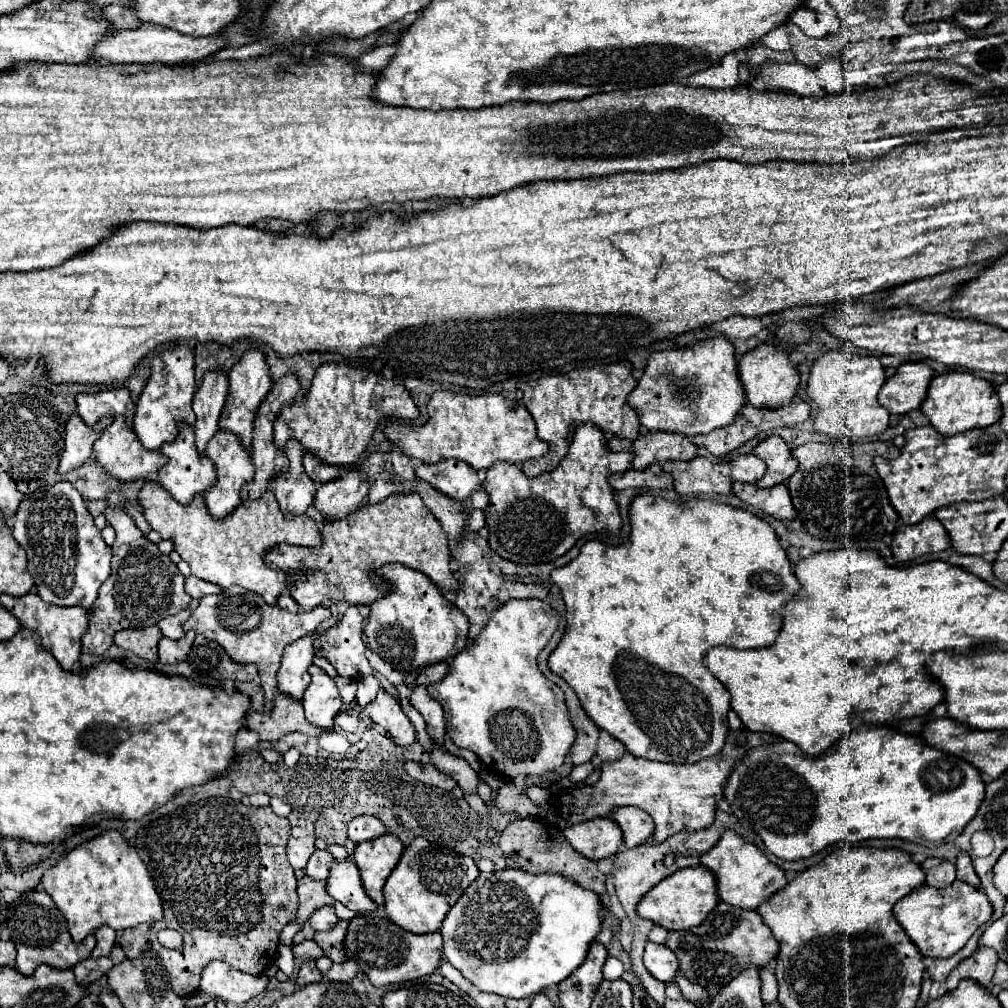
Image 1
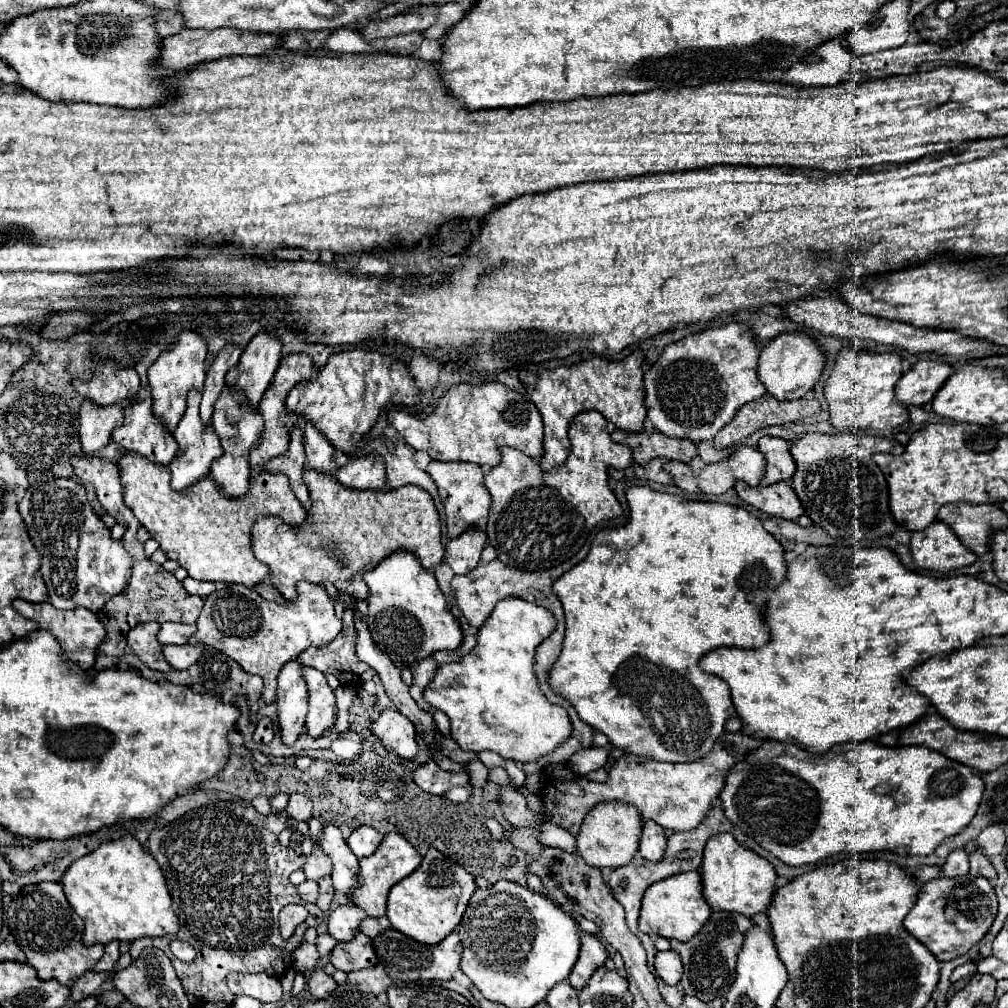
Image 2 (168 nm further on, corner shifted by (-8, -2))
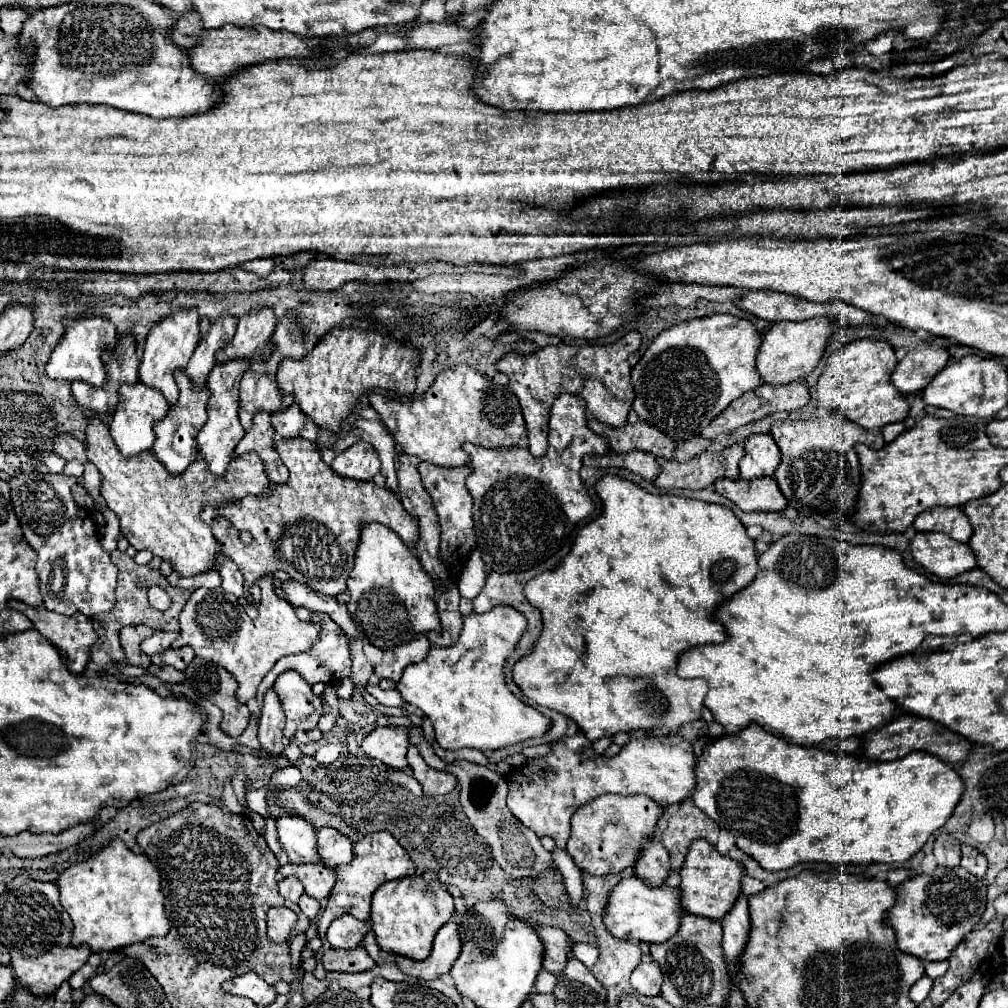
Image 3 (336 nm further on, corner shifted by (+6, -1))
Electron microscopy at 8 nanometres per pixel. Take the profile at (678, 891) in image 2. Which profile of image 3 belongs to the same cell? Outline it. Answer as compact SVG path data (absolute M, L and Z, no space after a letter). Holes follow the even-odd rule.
M636 875L622 879L612 895L608 895L608 909L604 911L606 929L618 937L628 941L644 941L644 943L664 943L668 941L678 925L680 925L680 889L664 887L648 887Z

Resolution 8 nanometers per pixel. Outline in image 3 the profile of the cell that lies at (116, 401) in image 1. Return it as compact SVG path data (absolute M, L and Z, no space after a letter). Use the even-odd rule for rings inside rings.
M86 315L86 317L66 317L64 325L66 325L64 337L58 341L56 349L50 355L50 361L46 365L48 377L66 379L66 381L82 379L94 387L100 387L106 379L106 371L104 371L104 363L102 363L100 355L104 353L104 349L110 349L112 345L116 345L114 323L108 321L106 317Z

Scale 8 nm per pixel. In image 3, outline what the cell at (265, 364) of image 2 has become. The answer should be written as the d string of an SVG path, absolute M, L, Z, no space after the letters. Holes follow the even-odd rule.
M260 309L250 311L238 319L236 335L232 341L216 353L216 363L226 363L230 359L254 359L258 355L264 355L268 339L272 337L276 329L276 315L274 309Z

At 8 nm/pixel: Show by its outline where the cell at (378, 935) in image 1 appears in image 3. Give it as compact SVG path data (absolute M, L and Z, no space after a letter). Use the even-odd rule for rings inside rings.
M452 919L434 937L434 947L428 959L424 961L412 961L408 957L396 957L396 963L400 969L412 977L418 979L438 979L440 975L448 973L452 969L452 963L460 955L462 943L458 935L458 923Z

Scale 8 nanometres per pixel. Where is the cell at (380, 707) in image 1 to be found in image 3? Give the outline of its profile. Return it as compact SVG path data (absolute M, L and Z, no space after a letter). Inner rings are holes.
M376 727L370 735L364 737L360 747L372 759L378 759L392 769L404 771L408 769L408 745L408 731L404 727Z

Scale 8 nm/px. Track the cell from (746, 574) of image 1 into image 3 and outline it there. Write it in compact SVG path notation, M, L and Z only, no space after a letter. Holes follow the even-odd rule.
M606 475L596 483L596 493L602 501L602 513L588 525L584 525L570 549L570 553L564 557L564 561L552 569L536 575L532 581L526 583L524 595L528 597L528 603L540 609L542 613L542 633L532 647L532 653L526 653L520 661L512 667L512 681L520 687L520 691L534 703L544 705L548 709L554 709L578 723L578 727L586 733L590 741L596 741L600 737L610 737L620 731L634 731L634 729L650 729L656 735L668 735L674 733L682 723L700 719L700 711L704 707L704 697L708 691L708 685L704 679L680 679L676 675L676 659L684 649L690 649L694 645L704 643L722 643L726 641L726 631L720 623L712 619L714 609L722 603L722 599L728 599L738 589L748 585L756 571L756 549L754 541L746 535L744 525L738 521L738 517L722 505L710 505L704 501L688 499L688 497L676 497L676 495L652 495L638 487L636 483L622 479L618 475Z

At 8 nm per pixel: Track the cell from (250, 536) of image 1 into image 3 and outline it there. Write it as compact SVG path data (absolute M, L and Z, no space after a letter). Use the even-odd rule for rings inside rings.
M92 417L86 425L86 455L88 461L102 473L100 495L106 505L120 519L120 533L136 549L150 549L162 561L170 561L172 569L190 577L216 569L218 543L210 533L210 527L200 519L200 505L220 505L246 495L268 493L270 481L264 465L256 453L234 457L224 477L216 477L204 459L196 459L184 473L172 477L152 451L136 457L124 457L108 433L108 425L102 417Z

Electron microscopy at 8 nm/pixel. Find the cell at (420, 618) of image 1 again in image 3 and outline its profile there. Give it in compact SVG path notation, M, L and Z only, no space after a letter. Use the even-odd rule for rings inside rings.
M362 525L354 569L348 577L348 591L352 597L348 611L360 627L362 637L382 651L394 649L418 633L440 631L434 579L422 569L416 553L386 525Z

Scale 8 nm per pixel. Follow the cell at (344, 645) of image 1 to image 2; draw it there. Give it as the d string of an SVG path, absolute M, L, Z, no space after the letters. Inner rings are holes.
M346 608L344 618L342 618L342 632L326 646L310 648L310 650L302 652L298 656L298 660L304 666L312 666L324 674L328 674L328 672L336 674L342 684L360 686L360 684L364 684L366 676L368 676L368 680L372 680L374 670L370 666L362 664L362 660L358 658L358 654L354 650L354 638L356 638L354 612L350 608Z

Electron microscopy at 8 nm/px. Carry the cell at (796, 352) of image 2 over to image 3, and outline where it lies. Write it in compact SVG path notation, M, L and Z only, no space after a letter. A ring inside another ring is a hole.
M814 317L798 323L792 323L792 321L774 323L772 329L764 333L762 345L756 357L756 367L760 371L762 381L782 385L782 383L792 383L808 377L808 373L818 365L826 349L826 343L830 341L834 331L836 327L832 325L832 321L824 321L824 317Z

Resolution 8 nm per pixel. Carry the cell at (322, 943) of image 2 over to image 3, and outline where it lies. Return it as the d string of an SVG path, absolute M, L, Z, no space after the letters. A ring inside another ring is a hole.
M386 831L364 835L360 841L354 843L352 851L354 851L354 859L346 865L336 867L338 881L332 889L332 895L328 899L328 905L322 913L322 917L318 919L318 937L322 941L324 941L324 935L326 935L326 929L330 927L330 923L336 917L342 917L344 913L350 913L360 921L370 921L370 901L372 901L374 891L388 881L412 877L416 873L416 867L414 867L412 859L408 857L408 851Z

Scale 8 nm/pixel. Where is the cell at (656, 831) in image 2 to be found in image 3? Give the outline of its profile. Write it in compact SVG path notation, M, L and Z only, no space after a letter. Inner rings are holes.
M650 839L636 863L634 875L644 883L648 883L648 887L662 887L668 873L670 873L668 851L662 847L662 843Z

